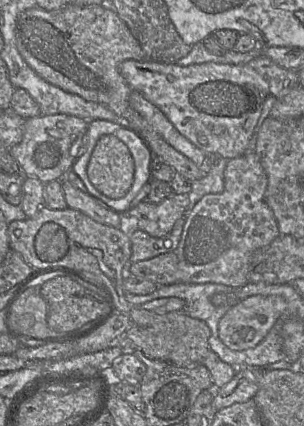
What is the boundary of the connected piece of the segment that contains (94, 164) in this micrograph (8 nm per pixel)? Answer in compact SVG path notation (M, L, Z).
M112 134L100 137L87 165L87 175L105 196L124 197L134 179L134 161L126 144Z

